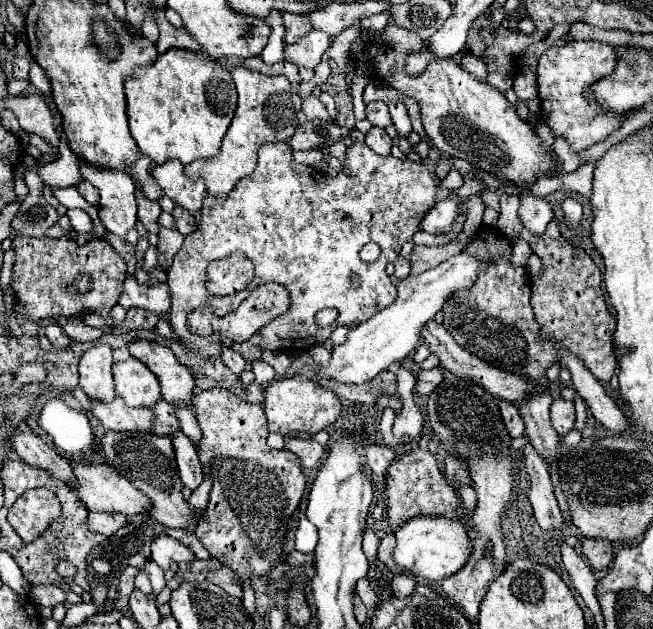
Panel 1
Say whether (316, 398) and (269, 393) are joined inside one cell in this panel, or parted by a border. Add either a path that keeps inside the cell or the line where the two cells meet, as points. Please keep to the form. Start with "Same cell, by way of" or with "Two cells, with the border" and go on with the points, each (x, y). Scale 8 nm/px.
Same cell, by way of (282, 403)

